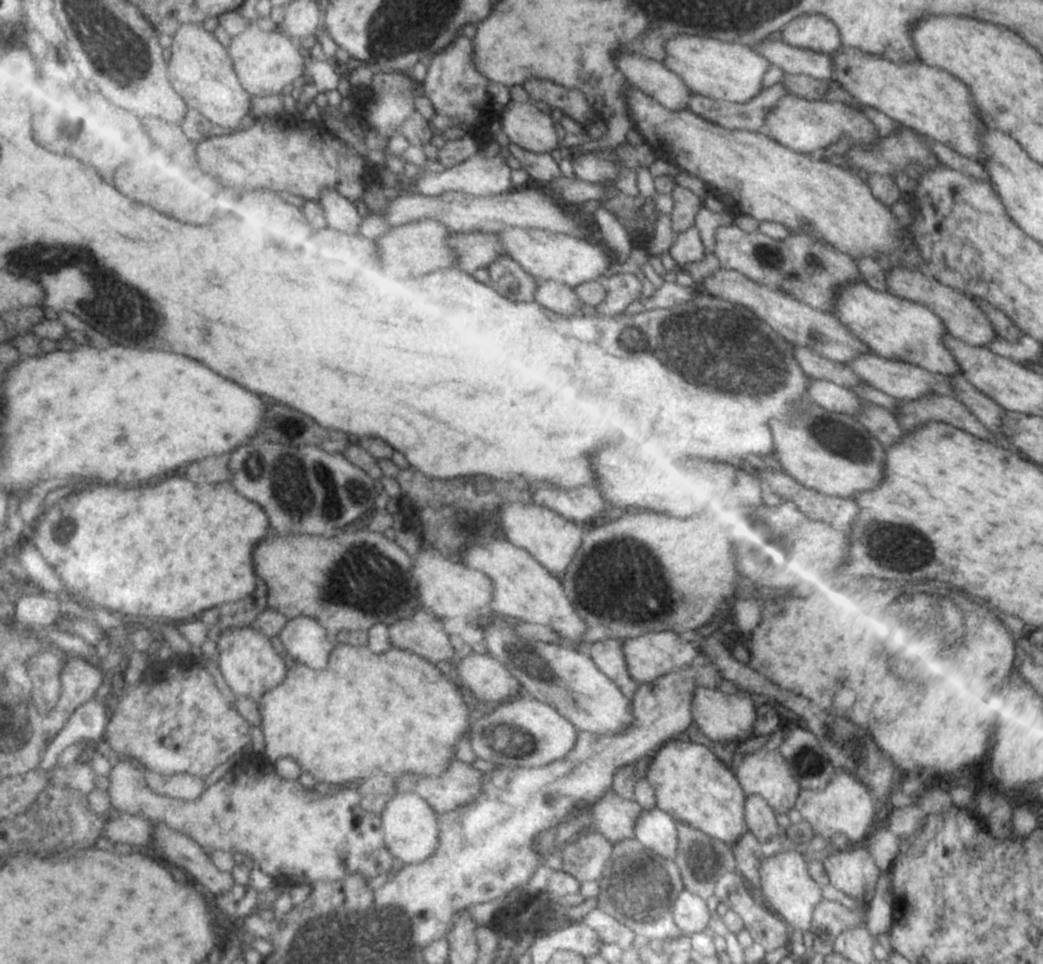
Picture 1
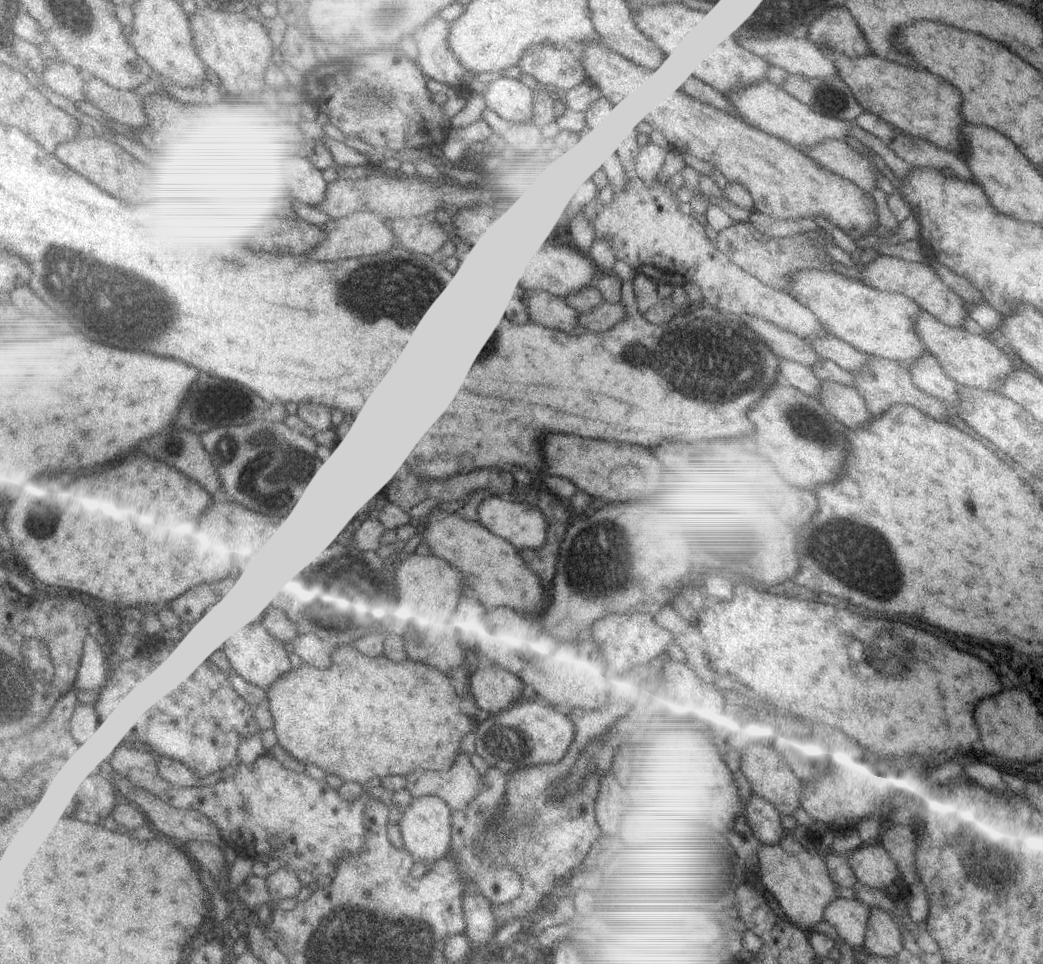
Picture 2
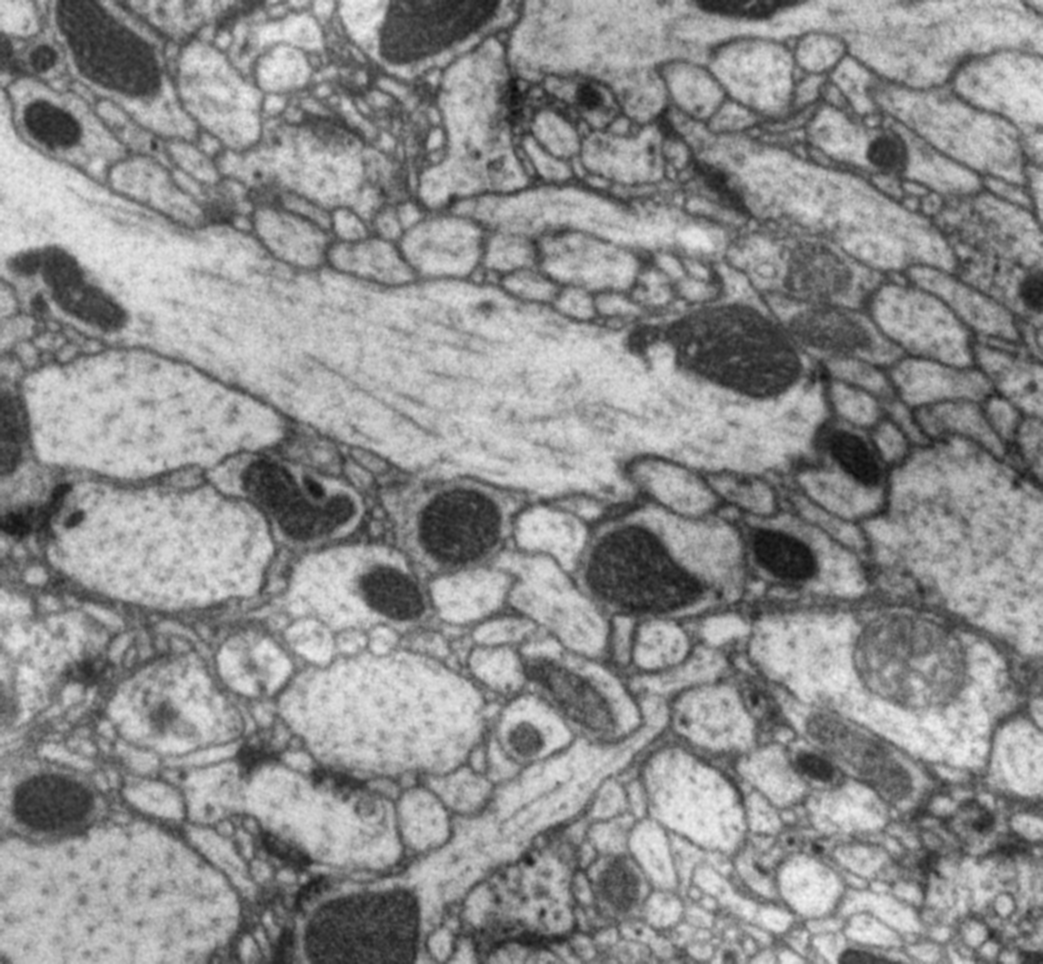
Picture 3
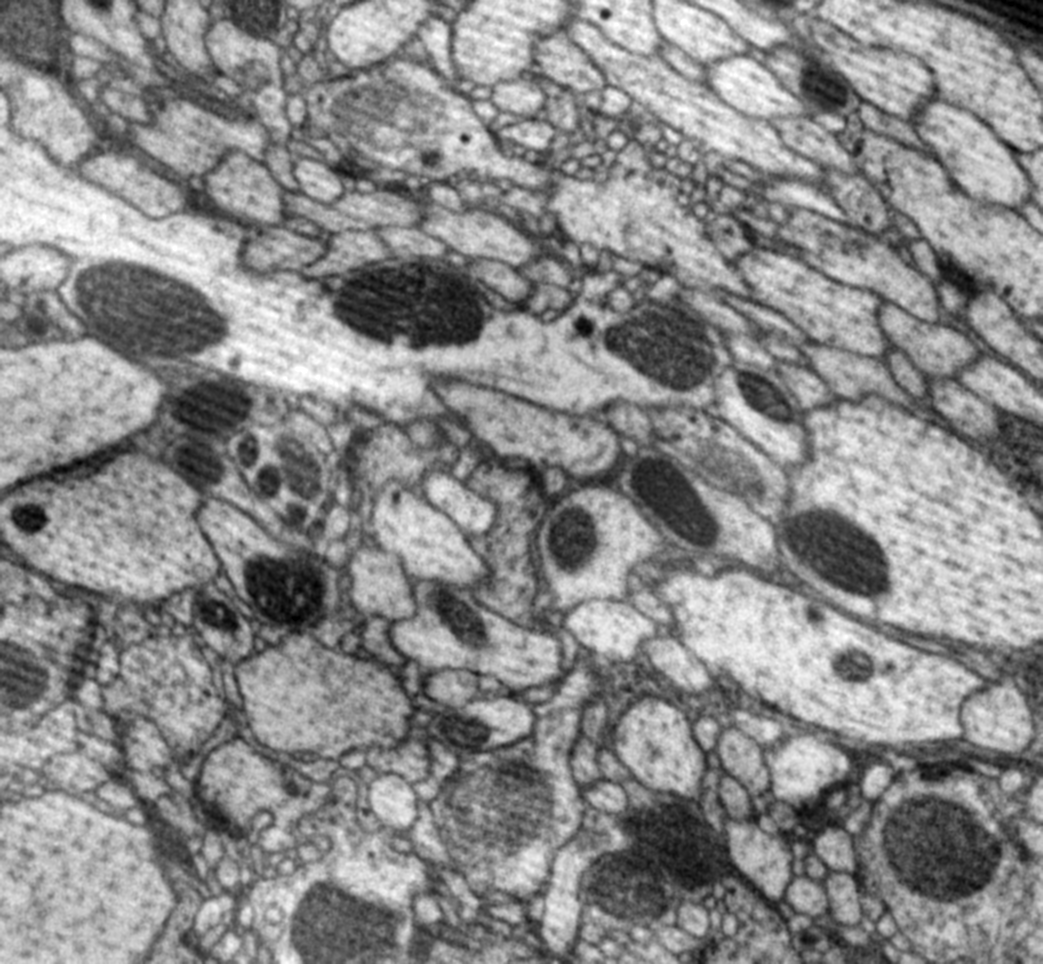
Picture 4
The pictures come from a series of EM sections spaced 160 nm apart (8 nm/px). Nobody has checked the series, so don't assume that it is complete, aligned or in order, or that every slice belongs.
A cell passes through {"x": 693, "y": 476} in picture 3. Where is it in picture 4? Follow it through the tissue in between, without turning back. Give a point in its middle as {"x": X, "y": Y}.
{"x": 590, "y": 447}

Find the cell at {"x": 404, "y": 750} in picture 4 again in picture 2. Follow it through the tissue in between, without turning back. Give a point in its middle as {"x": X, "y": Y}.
{"x": 461, "y": 784}

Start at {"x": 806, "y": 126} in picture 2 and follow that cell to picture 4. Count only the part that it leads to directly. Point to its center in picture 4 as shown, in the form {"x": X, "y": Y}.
{"x": 743, "y": 82}

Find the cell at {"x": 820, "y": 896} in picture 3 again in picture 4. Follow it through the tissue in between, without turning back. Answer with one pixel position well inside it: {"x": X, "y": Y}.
{"x": 766, "y": 861}

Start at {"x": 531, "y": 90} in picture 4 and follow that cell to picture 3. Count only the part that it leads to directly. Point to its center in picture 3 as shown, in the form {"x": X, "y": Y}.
{"x": 553, "y": 129}

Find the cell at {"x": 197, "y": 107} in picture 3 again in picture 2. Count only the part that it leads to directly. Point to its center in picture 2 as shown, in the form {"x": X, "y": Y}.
{"x": 162, "y": 33}

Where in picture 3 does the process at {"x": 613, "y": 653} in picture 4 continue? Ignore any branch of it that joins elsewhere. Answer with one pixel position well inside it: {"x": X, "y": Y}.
{"x": 660, "y": 643}

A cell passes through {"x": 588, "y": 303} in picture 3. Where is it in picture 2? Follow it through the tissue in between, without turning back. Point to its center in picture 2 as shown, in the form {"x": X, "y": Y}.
{"x": 548, "y": 311}

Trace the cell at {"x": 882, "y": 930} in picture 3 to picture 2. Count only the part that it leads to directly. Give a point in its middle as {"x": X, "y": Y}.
{"x": 883, "y": 940}

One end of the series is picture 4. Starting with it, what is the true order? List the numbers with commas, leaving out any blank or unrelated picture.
4, 2, 1, 3

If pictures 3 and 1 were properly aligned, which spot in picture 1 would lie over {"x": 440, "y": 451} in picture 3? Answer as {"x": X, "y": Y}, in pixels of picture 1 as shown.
{"x": 459, "y": 453}

